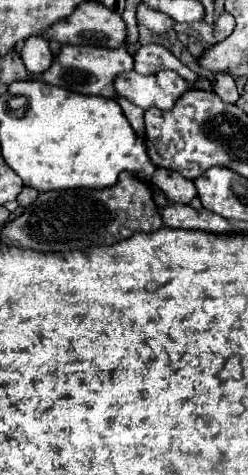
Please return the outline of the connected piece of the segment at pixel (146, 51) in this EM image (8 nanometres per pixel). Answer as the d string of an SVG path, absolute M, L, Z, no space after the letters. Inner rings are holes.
M160 44L142 46L134 56L134 70L140 72L140 74L152 74L152 72L160 72L160 70L174 70L184 80L188 80L190 84L194 84L200 78L196 72L186 68L172 52L168 52Z

